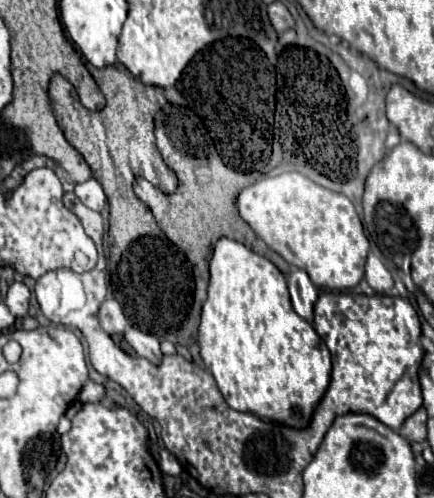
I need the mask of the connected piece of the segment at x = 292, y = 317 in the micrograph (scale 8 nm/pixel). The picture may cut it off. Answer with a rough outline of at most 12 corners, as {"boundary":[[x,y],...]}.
{"boundary":[[211,255],[197,341],[229,407],[309,427],[331,355],[285,277]]}

